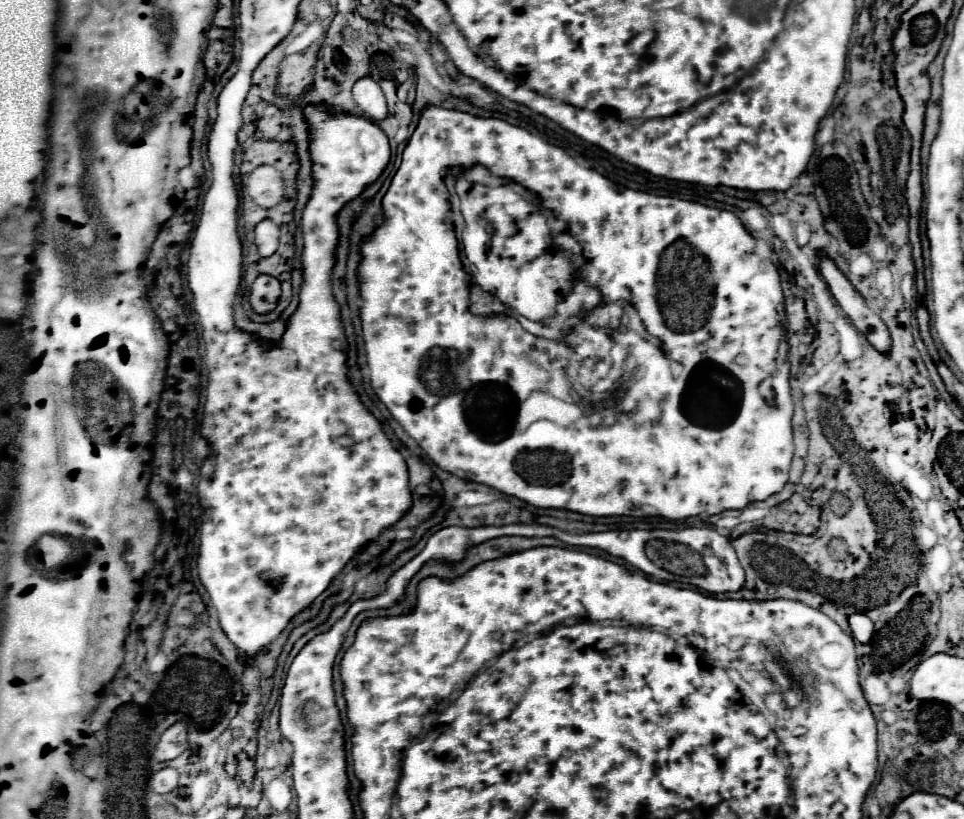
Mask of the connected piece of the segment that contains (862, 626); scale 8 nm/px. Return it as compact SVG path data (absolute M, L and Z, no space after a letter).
M851 613L847 617L849 621L849 627L851 627L851 633L853 633L853 639L859 641L859 643L869 643L871 637L873 637L873 621L869 619L867 613Z

